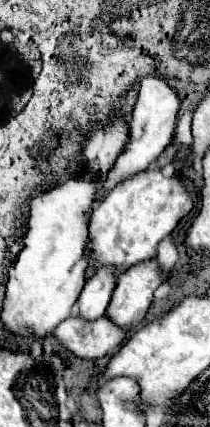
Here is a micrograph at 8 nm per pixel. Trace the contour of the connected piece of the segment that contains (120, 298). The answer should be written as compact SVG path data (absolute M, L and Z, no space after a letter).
M156 260L136 264L136 268L130 268L118 276L112 300L106 310L108 320L126 330L142 322L152 304L152 294L162 280L160 264Z

